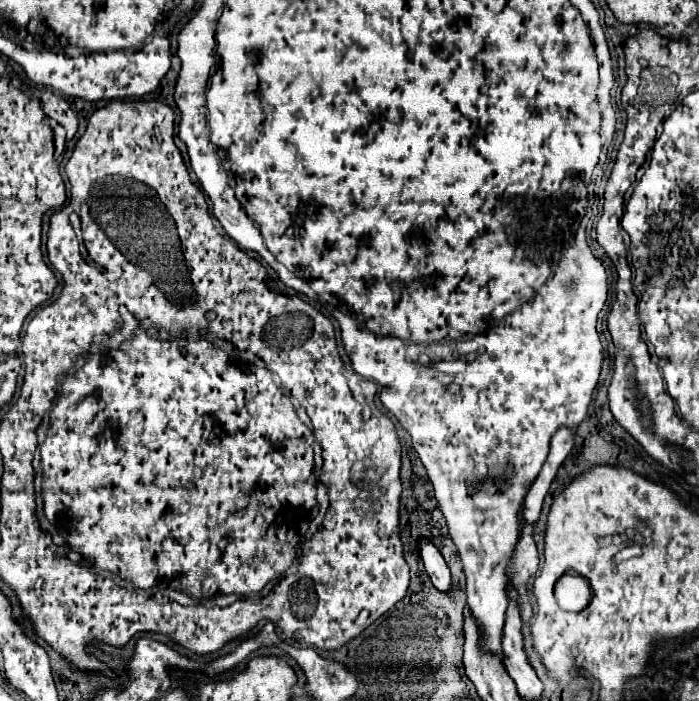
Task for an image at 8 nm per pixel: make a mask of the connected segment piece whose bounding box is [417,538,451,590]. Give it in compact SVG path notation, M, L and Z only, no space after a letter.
M419 538L417 540L417 548L419 548L419 556L425 564L425 570L433 582L433 586L437 590L449 590L451 584L451 574L449 568L441 556L441 552L435 548L435 544L429 538Z

